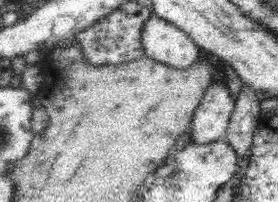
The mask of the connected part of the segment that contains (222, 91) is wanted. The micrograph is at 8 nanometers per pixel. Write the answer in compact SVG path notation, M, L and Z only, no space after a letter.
M216 80L196 107L189 127L190 142L205 145L224 140L234 109L234 99L226 90L224 80Z

